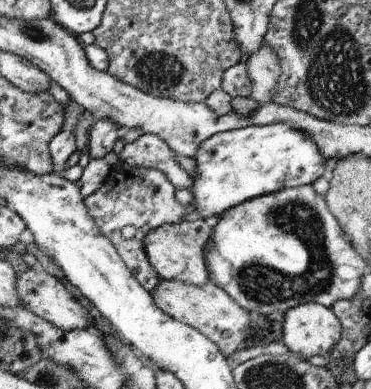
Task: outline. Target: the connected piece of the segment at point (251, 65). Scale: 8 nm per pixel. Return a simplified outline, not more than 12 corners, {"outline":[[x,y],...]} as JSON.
{"outline":[[263,43],[248,57],[249,97],[268,104],[282,70],[278,55]]}

